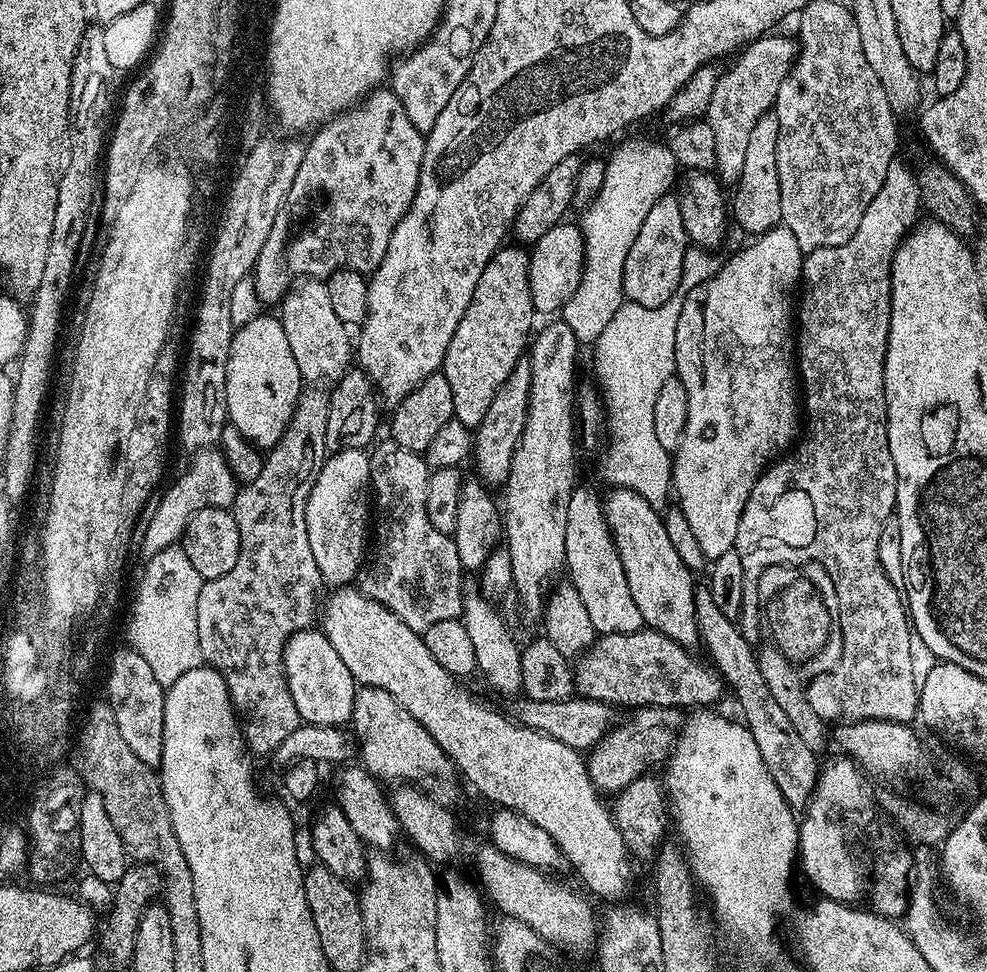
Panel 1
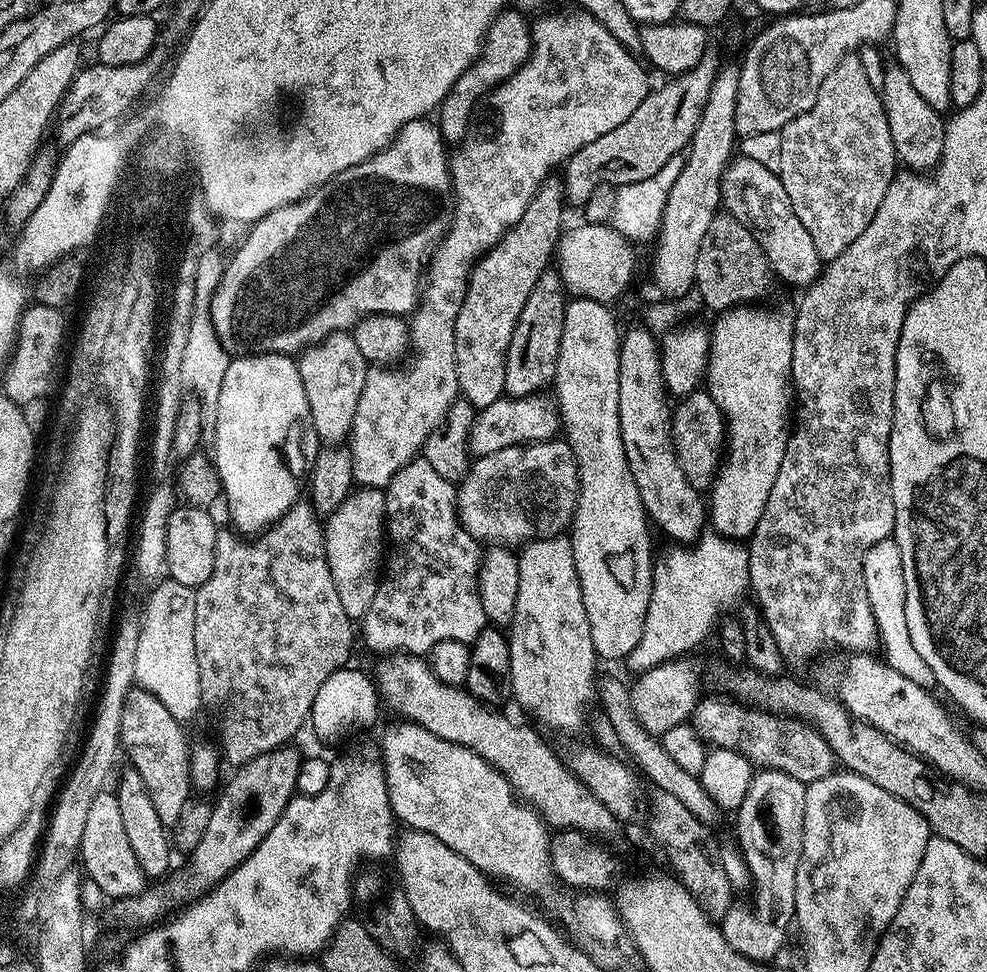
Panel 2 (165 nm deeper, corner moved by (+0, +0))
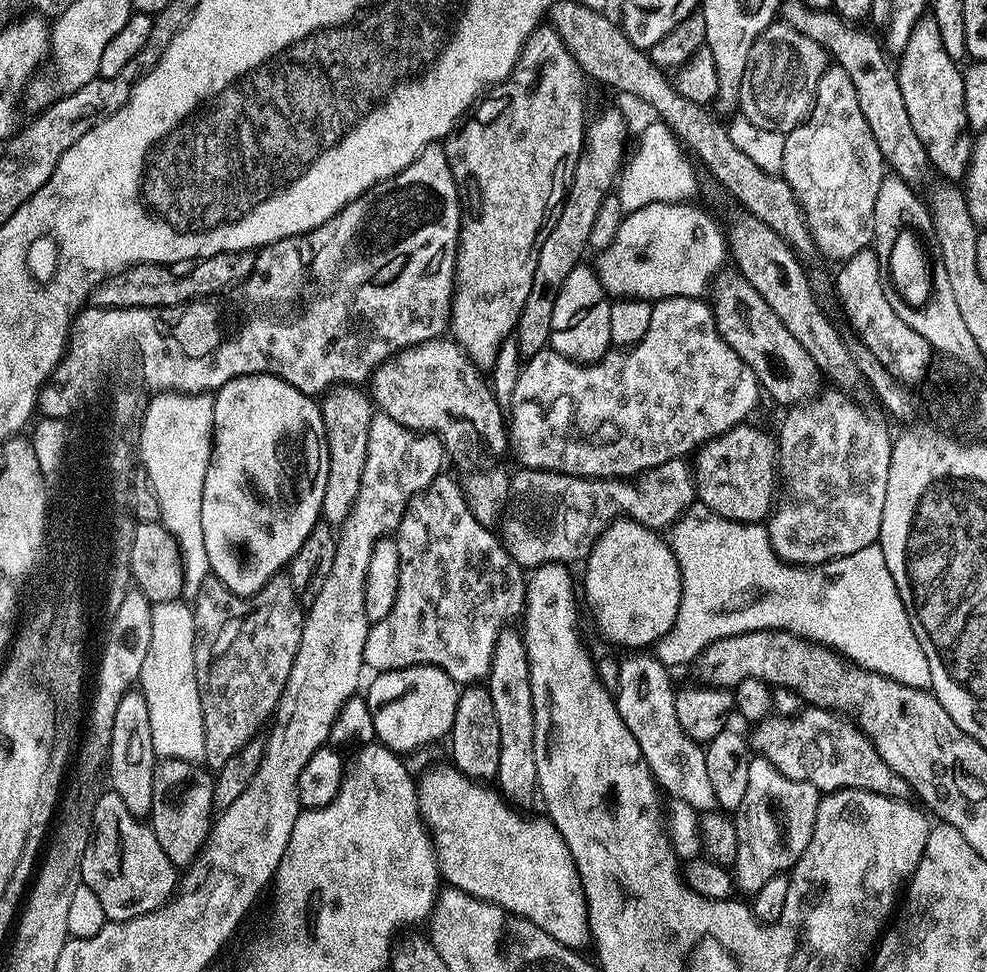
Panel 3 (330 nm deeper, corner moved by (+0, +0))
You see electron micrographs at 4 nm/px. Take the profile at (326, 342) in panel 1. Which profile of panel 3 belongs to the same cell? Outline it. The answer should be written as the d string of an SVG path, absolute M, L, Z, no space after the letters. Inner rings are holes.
M337 384L335 388L328 389L323 393L322 403L320 404L320 413L324 419L324 429L326 430L326 442L328 443L328 478L326 480L326 498L322 498L322 510L320 511L323 523L339 526L346 522L346 518L350 514L350 510L354 506L354 498L358 498L358 486L362 486L362 470L366 467L366 446L370 442L370 422L374 415L374 405L367 391L361 390L359 387L350 384Z

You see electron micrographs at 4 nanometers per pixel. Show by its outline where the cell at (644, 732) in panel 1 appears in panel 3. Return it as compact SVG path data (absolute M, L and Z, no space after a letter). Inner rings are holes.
M808 706L795 716L773 714L759 721L755 728L756 733L750 736L751 747L782 770L786 778L810 782L824 794L853 788L897 798L909 795L908 783L882 762L864 731L839 712Z

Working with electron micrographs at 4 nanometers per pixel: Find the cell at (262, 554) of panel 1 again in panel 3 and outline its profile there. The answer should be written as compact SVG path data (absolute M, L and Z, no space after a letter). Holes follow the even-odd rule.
M281 574L270 578L270 582L266 582L266 586L262 586L262 590L253 596L234 594L221 580L210 578L202 582L194 598L192 613L194 662L206 742L203 763L209 769L218 770L226 766L226 758L238 754L246 742L257 739L259 732L256 731L273 719L276 704L286 686L286 678L290 678L290 666L294 666L294 658L298 654L306 612L296 598L291 575Z

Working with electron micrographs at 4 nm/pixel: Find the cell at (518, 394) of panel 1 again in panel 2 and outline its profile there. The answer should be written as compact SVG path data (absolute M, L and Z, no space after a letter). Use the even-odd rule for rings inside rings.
M546 270L534 282L522 314L518 314L518 326L510 338L510 350L506 354L506 382L504 391L509 397L534 396L545 391L553 383L558 366L558 350L562 342L562 322L566 291L556 270Z

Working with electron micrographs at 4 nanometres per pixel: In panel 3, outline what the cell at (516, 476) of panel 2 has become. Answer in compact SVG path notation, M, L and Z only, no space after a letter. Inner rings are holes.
M684 458L640 473L635 483L627 479L571 476L541 468L521 467L516 471L520 472L511 473L508 506L504 509L498 535L510 558L525 570L535 570L543 564L579 565L588 559L600 535L621 518L647 528L671 529L698 500L694 468ZM632 484L636 484L636 488Z

